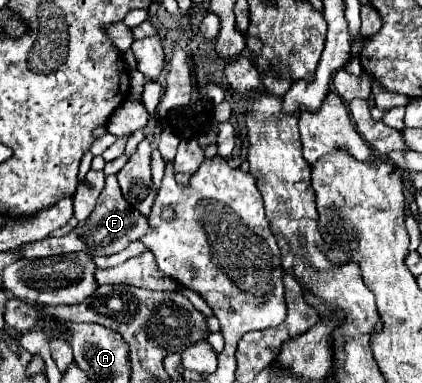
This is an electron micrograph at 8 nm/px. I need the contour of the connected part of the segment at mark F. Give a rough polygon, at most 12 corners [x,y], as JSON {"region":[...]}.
{"region":[[106,178],[92,216],[72,234],[22,244],[24,258],[110,256],[150,222]]}

